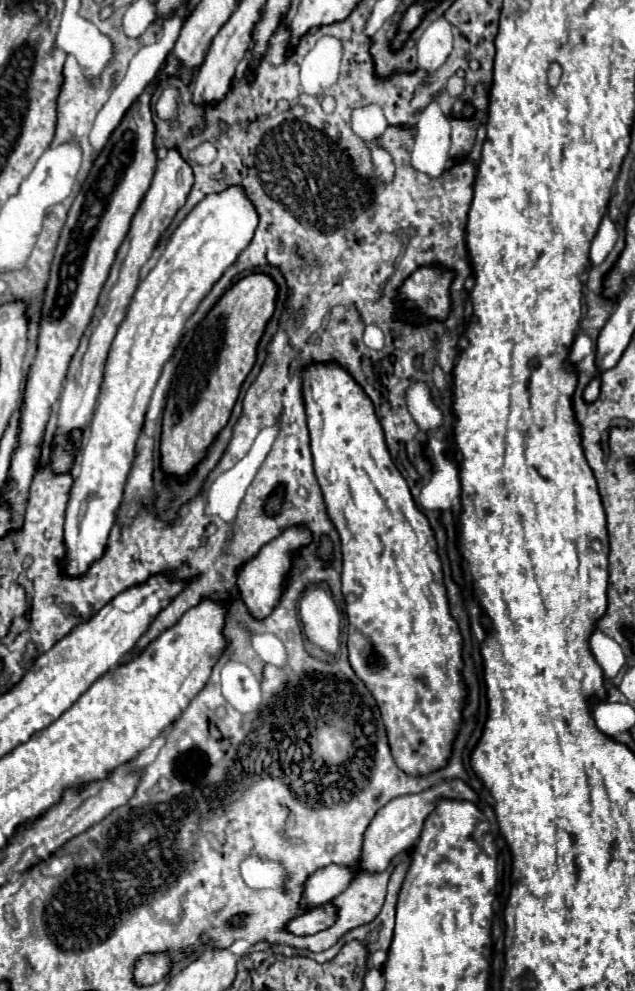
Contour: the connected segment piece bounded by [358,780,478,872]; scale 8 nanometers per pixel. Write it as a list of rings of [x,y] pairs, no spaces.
[[[444,780],[424,792],[418,794],[406,794],[406,796],[398,796],[396,800],[390,800],[384,808],[380,808],[374,816],[374,820],[370,822],[366,836],[364,836],[364,848],[362,848],[362,862],[358,868],[364,868],[368,872],[382,872],[388,868],[390,860],[416,846],[422,826],[428,818],[428,814],[436,808],[436,804],[444,798],[456,798],[456,800],[470,800],[476,802],[478,796],[474,794],[474,790],[470,790],[470,786],[464,780]]]

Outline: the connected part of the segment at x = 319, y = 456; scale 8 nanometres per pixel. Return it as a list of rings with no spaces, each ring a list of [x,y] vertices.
[[[330,362],[330,364],[310,364],[304,370],[304,404],[306,404],[306,414],[308,414],[308,430],[310,430],[310,446],[312,446],[312,456],[314,456],[316,478],[318,478],[318,484],[322,488],[322,494],[324,494],[328,516],[334,522],[334,526],[340,534],[340,544],[342,544],[342,562],[344,562],[342,594],[344,594],[344,600],[346,600],[346,616],[348,616],[348,624],[350,624],[348,626],[350,664],[380,706],[382,720],[384,720],[384,726],[386,726],[386,732],[388,732],[388,740],[390,740],[390,748],[392,748],[392,756],[394,756],[396,764],[412,776],[422,776],[422,774],[428,774],[432,770],[446,766],[450,752],[452,752],[452,740],[454,740],[458,724],[462,720],[462,706],[464,706],[464,698],[466,698],[466,688],[464,688],[462,678],[460,678],[462,638],[460,638],[458,626],[456,626],[456,622],[450,616],[450,610],[448,610],[446,588],[444,588],[444,582],[442,582],[442,564],[440,564],[440,558],[436,554],[434,532],[432,532],[426,516],[416,508],[416,502],[414,502],[414,498],[408,490],[406,480],[402,478],[402,474],[398,472],[398,468],[394,466],[394,462],[388,454],[388,448],[386,448],[386,442],[384,442],[384,432],[382,432],[382,426],[378,422],[378,416],[374,412],[370,398],[364,394],[364,390],[354,382],[354,378],[342,366],[338,366],[334,362]]]

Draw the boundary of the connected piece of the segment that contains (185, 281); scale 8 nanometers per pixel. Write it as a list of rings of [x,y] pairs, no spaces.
[[[228,186],[224,192],[208,194],[172,232],[164,254],[140,282],[112,342],[98,408],[80,450],[80,472],[70,490],[64,522],[66,552],[58,562],[66,576],[84,576],[88,568],[104,556],[116,512],[122,504],[124,484],[132,468],[144,414],[164,364],[180,342],[184,326],[198,304],[252,242],[258,220],[256,206],[248,200],[244,186]]]

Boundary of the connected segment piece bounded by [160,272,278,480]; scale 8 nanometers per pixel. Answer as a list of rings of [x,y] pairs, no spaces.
[[[248,274],[230,286],[196,326],[192,346],[186,346],[176,368],[164,408],[160,440],[162,474],[186,480],[206,458],[220,430],[228,424],[240,388],[256,364],[258,344],[276,310],[276,296],[278,284],[270,274]]]

